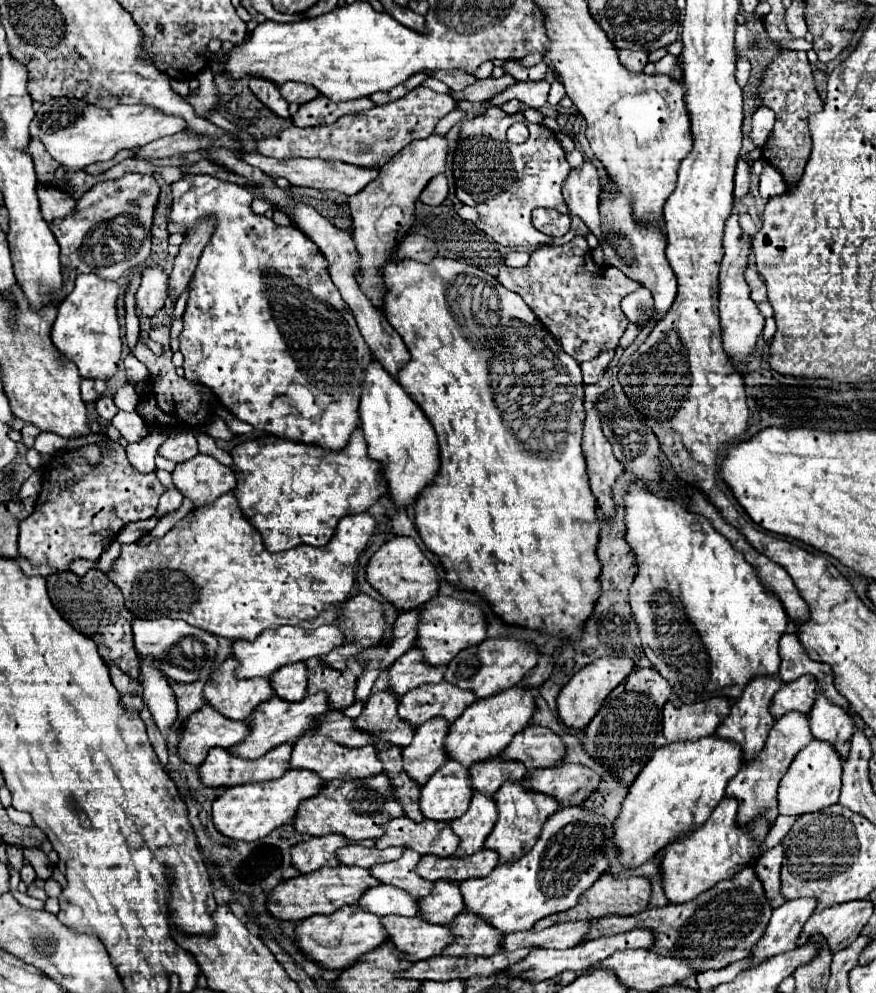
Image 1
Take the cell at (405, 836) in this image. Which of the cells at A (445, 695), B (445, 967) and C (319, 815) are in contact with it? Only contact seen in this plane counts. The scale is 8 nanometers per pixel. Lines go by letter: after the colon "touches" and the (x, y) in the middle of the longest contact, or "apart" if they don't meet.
A: apart
B: apart
C: touches (387, 823)

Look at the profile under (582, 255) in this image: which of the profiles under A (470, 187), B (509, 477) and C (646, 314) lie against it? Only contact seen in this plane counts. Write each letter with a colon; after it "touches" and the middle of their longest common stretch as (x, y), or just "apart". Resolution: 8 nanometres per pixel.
A: touches (560, 244)
B: touches (538, 319)
C: touches (621, 301)

